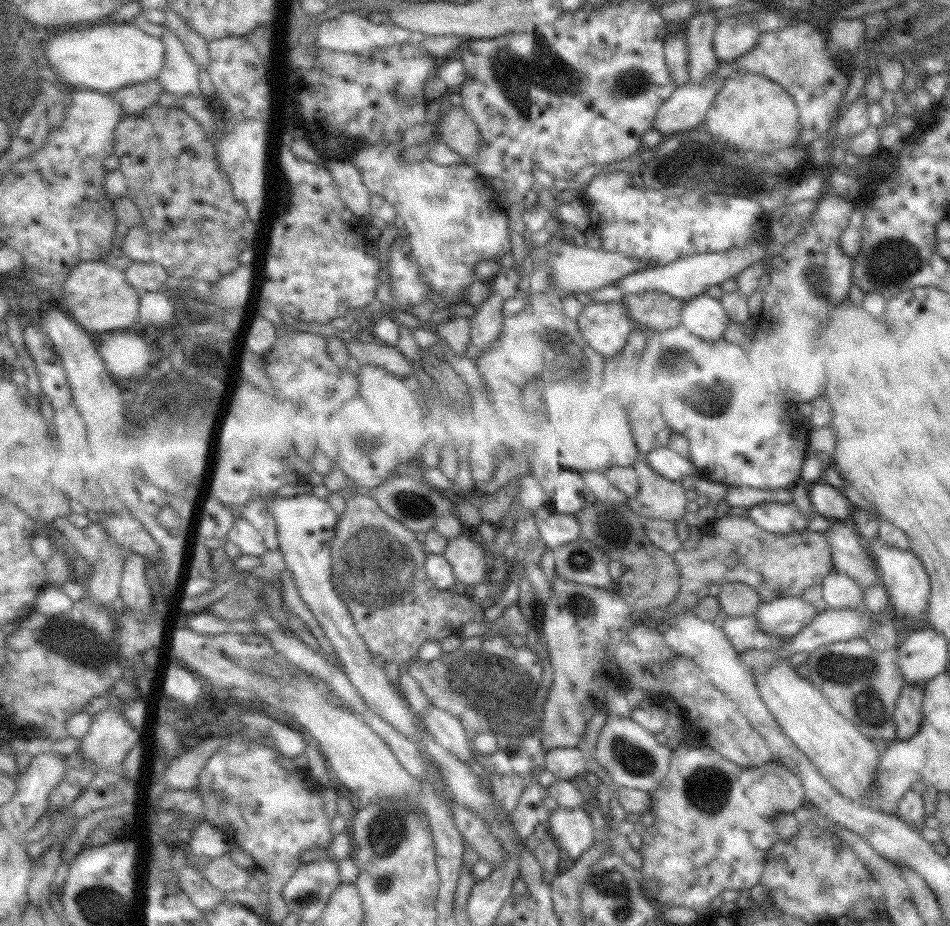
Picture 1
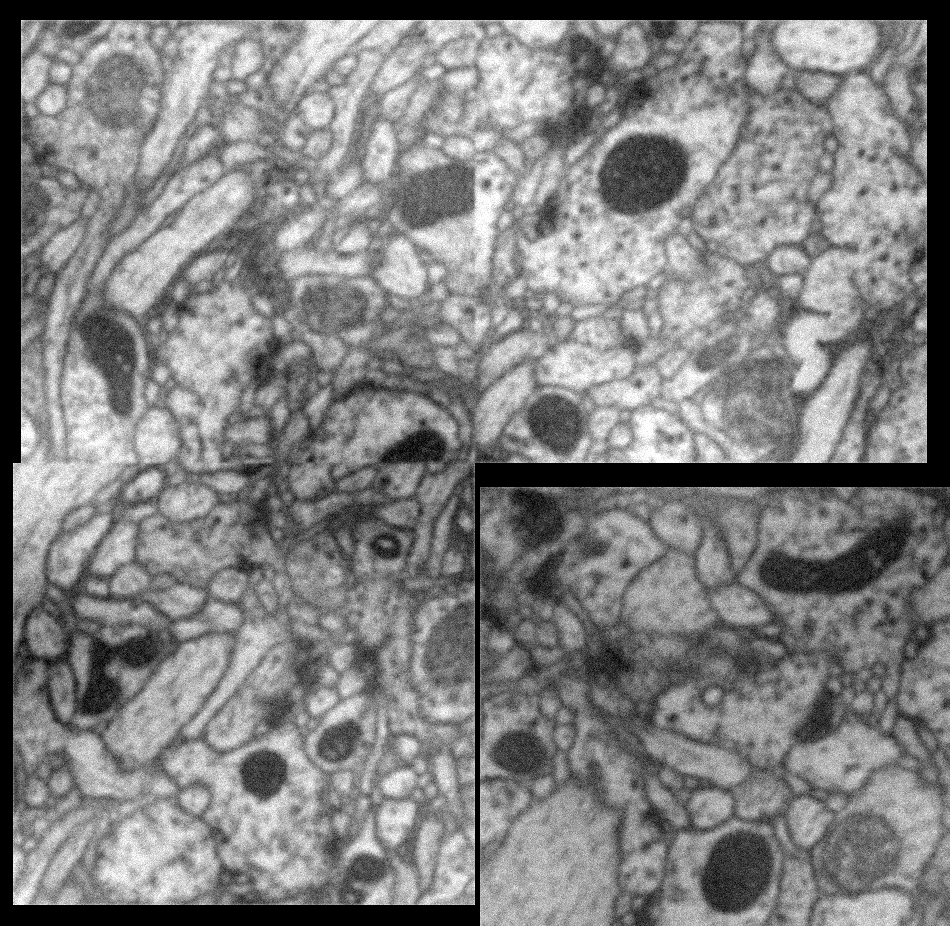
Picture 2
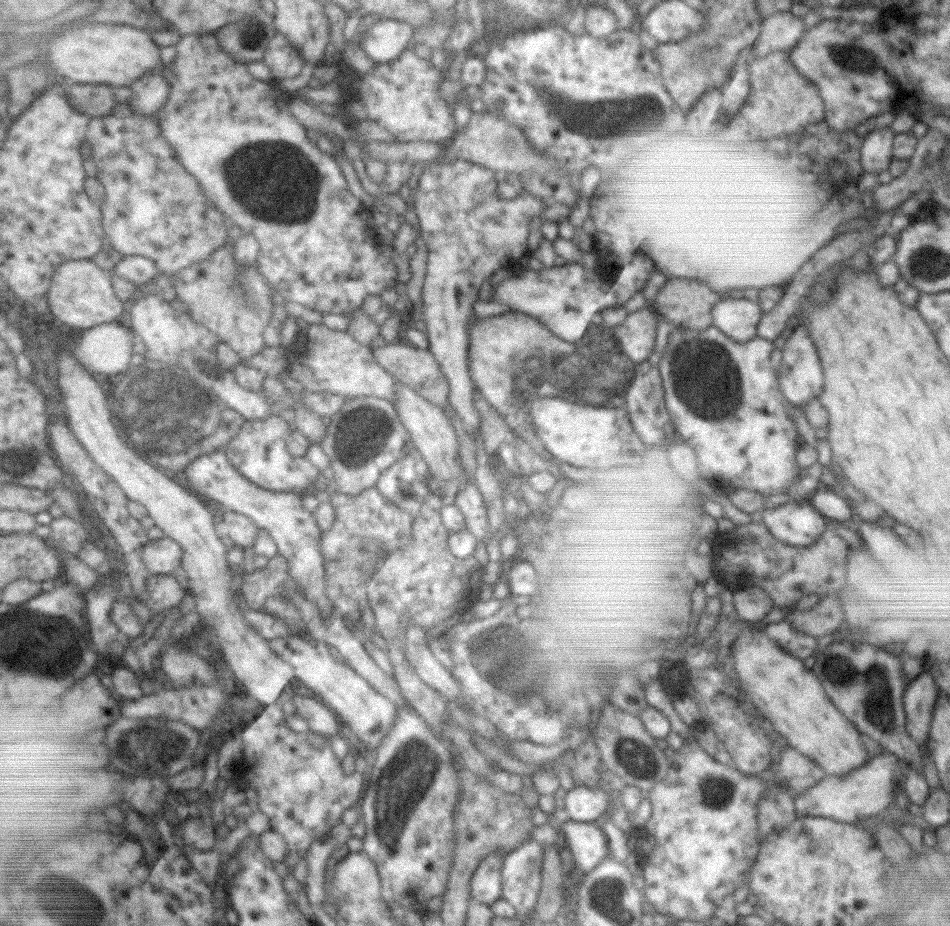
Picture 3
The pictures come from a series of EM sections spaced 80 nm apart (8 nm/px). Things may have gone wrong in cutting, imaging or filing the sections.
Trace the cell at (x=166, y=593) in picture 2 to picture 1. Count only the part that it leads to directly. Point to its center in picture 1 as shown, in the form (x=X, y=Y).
(x=783, y=617)

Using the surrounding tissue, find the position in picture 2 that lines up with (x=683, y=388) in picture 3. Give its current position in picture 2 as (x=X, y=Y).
(x=761, y=876)

